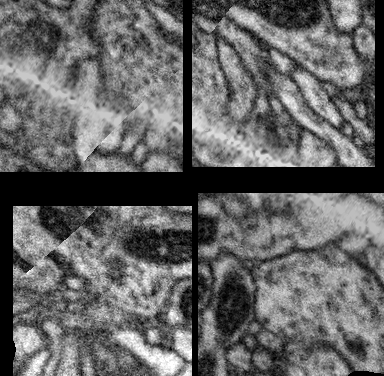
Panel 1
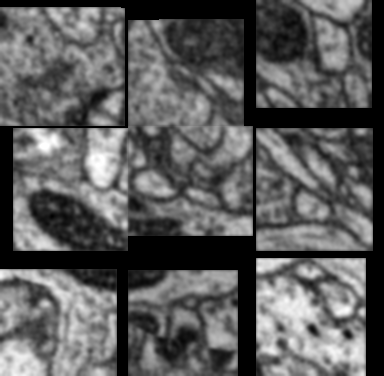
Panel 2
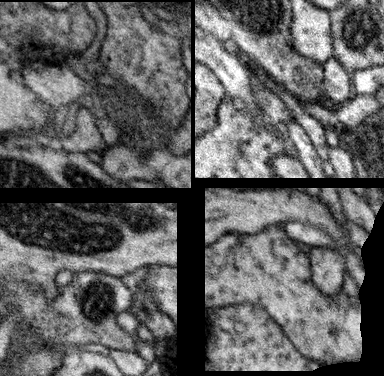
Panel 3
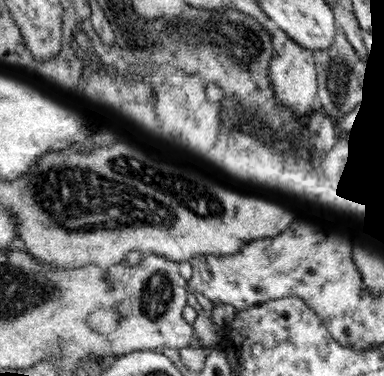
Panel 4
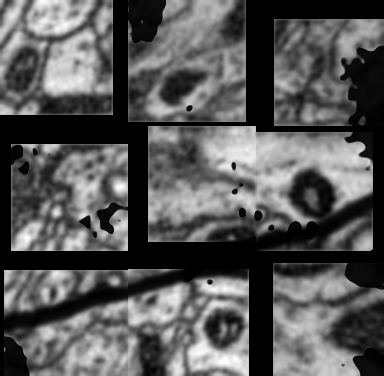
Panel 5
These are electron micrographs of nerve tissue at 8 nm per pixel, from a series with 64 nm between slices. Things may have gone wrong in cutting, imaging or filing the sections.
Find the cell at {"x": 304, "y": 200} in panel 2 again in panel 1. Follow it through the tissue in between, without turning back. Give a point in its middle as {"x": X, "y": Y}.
{"x": 320, "y": 157}

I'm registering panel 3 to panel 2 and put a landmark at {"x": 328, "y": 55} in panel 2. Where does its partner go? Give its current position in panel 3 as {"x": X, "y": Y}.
{"x": 308, "y": 36}

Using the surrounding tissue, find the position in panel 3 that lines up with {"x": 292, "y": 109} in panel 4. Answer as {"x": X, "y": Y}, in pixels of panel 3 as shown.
{"x": 309, "y": 63}

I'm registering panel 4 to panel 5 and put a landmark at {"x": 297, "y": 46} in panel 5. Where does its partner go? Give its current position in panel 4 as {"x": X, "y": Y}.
{"x": 97, "y": 24}

